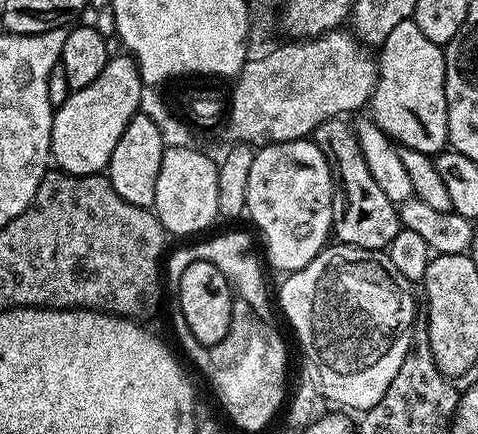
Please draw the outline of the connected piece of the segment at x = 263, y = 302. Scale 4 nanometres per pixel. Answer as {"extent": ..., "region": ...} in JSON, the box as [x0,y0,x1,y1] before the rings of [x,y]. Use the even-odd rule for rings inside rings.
{"extent":[165,231,277,321],"region":[[[250,231],[248,232],[223,232],[220,236],[208,235],[203,238],[208,238],[208,240],[203,240],[200,244],[179,248],[172,256],[170,253],[165,260],[166,283],[168,280],[171,286],[178,285],[185,266],[189,266],[193,262],[213,262],[213,266],[217,266],[217,270],[221,270],[221,274],[225,274],[225,278],[231,283],[234,295],[238,299],[245,301],[262,320],[274,321],[274,316],[277,316],[277,308],[273,303],[272,293],[271,296],[267,293],[267,280],[263,277],[264,265],[261,263],[261,252],[257,247],[256,237]],[[259,260],[261,265],[259,265]]]}

